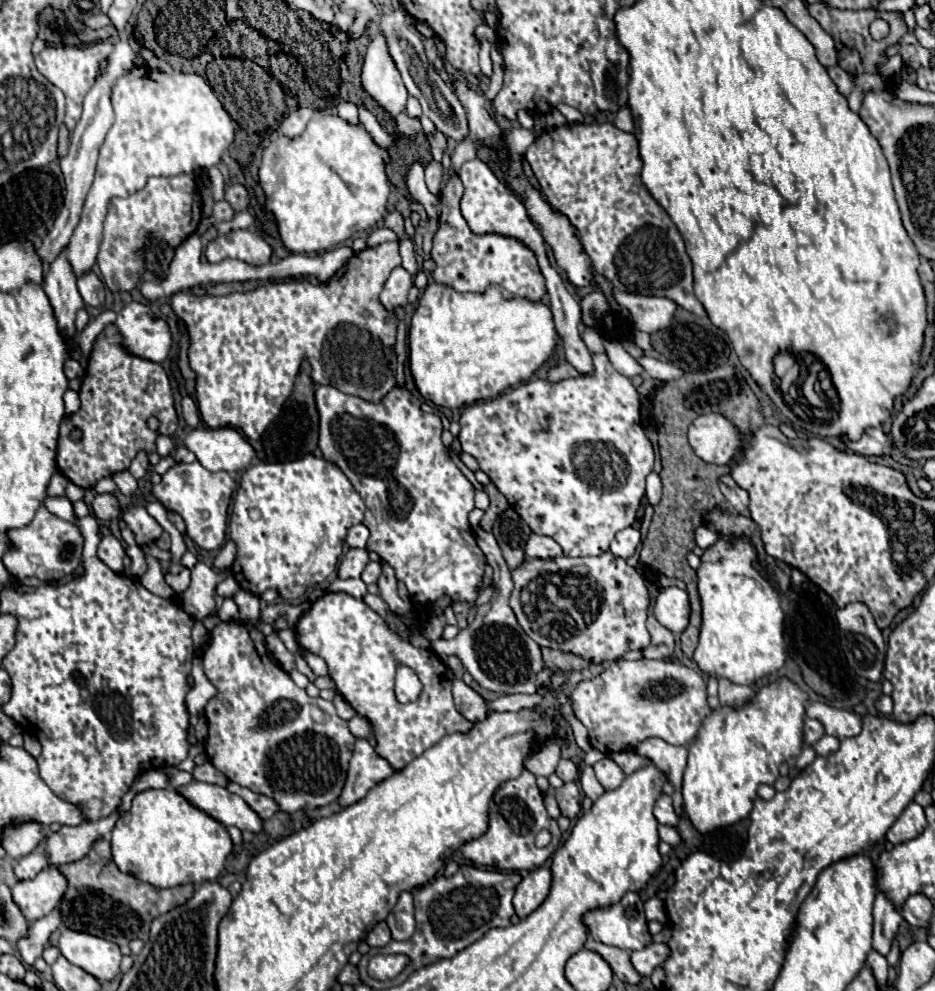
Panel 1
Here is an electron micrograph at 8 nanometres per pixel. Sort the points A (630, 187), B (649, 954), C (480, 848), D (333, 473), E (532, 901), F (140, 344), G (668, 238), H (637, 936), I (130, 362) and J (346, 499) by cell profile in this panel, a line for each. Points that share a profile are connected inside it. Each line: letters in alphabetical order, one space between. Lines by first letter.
A G
B
C
D J
E
F
H
I

